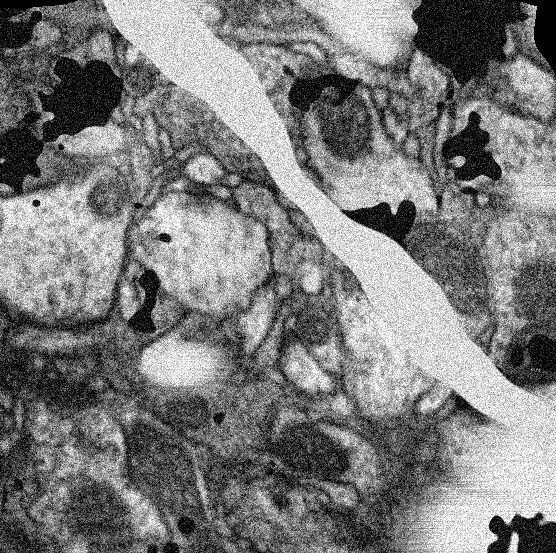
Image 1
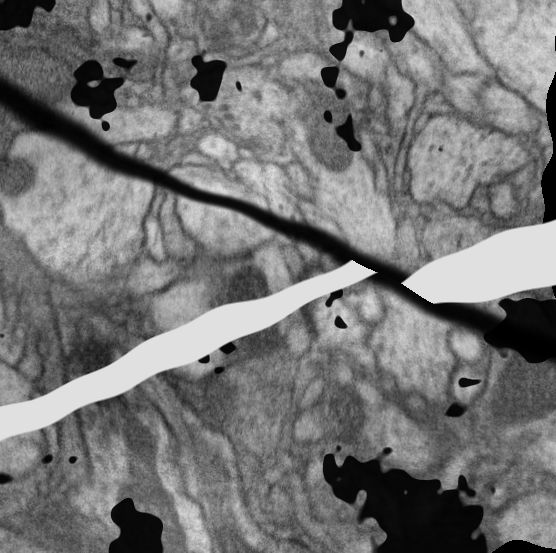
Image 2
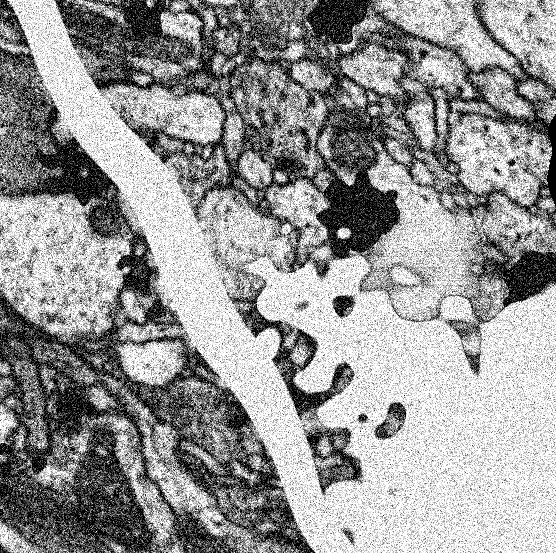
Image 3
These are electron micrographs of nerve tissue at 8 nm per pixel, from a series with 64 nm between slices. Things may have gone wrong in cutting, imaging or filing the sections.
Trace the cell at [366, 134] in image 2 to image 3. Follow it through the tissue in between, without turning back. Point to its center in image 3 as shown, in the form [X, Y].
[397, 151]

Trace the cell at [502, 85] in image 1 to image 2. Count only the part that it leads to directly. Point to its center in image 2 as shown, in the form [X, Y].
[508, 112]

